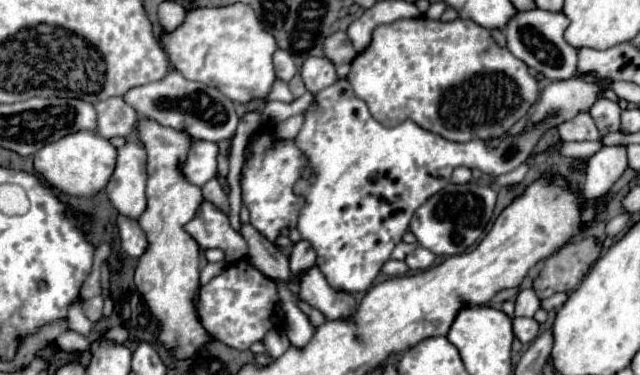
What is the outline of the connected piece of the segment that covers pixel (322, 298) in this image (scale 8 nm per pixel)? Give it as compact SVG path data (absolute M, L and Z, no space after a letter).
M317 267L309 269L309 273L301 277L299 299L319 309L327 319L341 317L341 313L349 313L349 309L353 309L355 305L349 293L337 293L337 289L329 289L329 283L325 281L325 277L321 277L321 271Z

